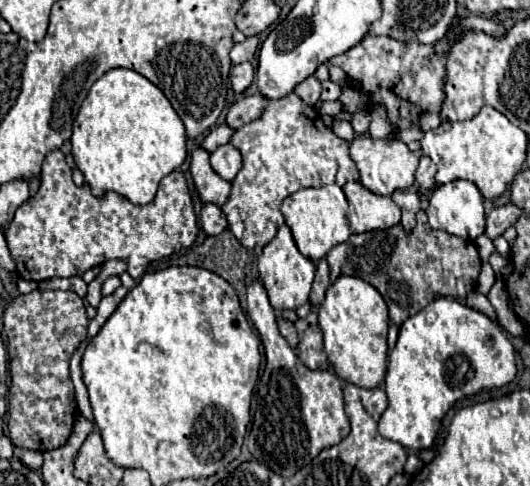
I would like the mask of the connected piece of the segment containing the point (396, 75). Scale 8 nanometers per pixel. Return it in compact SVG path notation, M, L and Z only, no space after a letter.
M367 36L363 38L357 46L353 46L349 52L343 52L341 56L335 56L331 60L331 66L339 66L345 70L347 78L351 78L355 82L355 88L367 96L367 104L369 106L385 106L387 110L387 120L391 124L391 134L405 142L409 146L411 152L417 152L421 148L421 136L423 136L423 128L419 126L419 118L425 112L439 112L441 104L445 102L445 56L449 56L447 52L435 52L433 44L417 44L413 40L393 40L391 36Z

